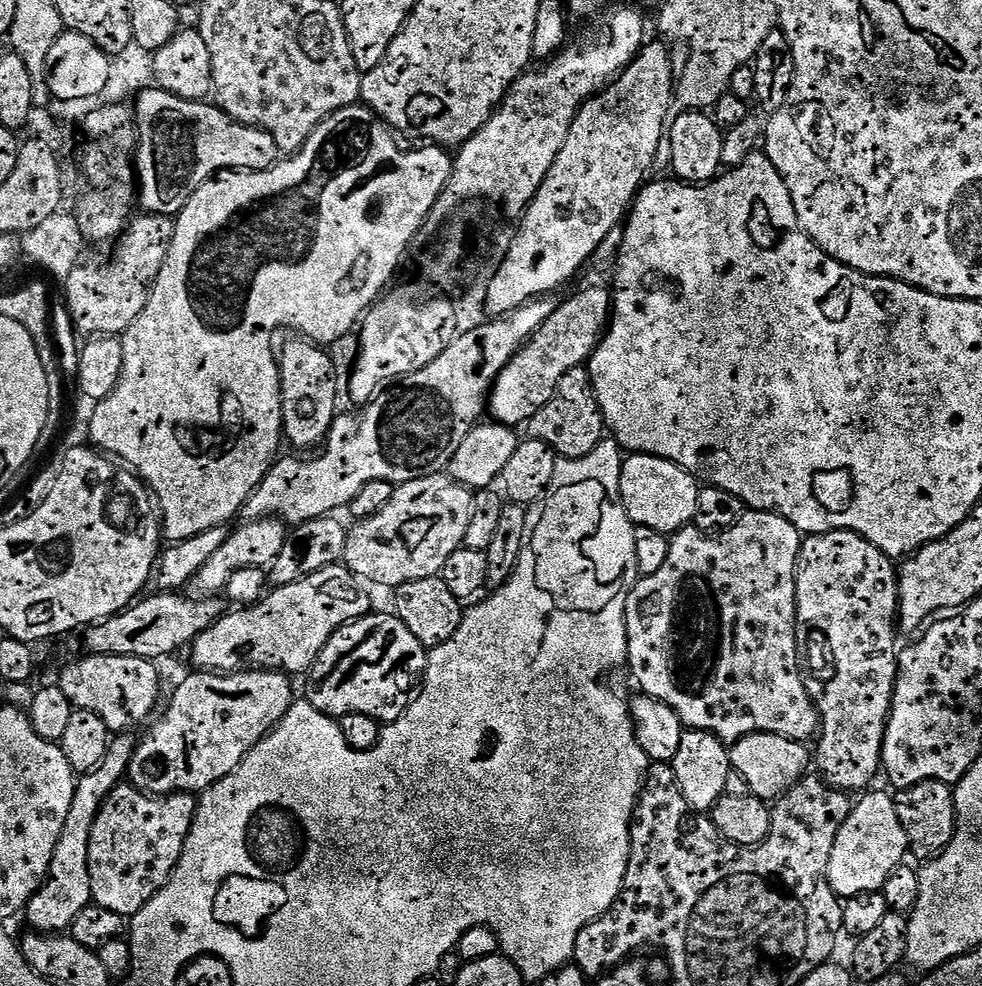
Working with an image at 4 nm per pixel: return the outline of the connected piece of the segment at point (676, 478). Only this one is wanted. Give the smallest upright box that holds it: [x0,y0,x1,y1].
[620,454,701,534]

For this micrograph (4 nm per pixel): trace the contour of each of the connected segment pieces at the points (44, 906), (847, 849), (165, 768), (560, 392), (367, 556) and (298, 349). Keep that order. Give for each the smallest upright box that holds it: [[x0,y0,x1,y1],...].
[[26,775,105,934],[828,790,910,898],[127,670,294,796],[526,366,606,462],[343,474,473,590],[278,338,338,450]]

